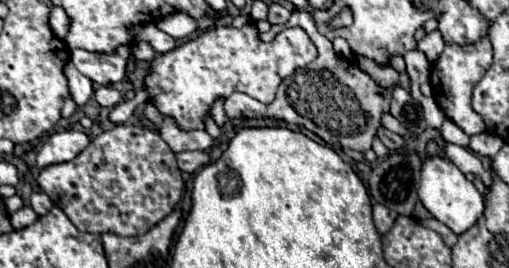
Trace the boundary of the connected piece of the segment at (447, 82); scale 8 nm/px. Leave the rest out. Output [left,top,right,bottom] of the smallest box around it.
[431,34,493,136]

